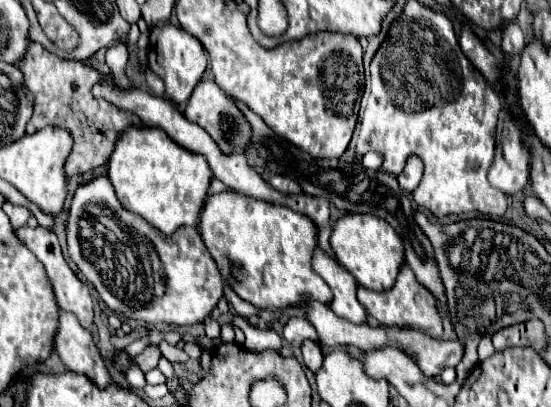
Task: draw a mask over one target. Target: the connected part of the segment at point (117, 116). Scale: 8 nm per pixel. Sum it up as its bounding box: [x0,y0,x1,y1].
[18,41,140,177]

